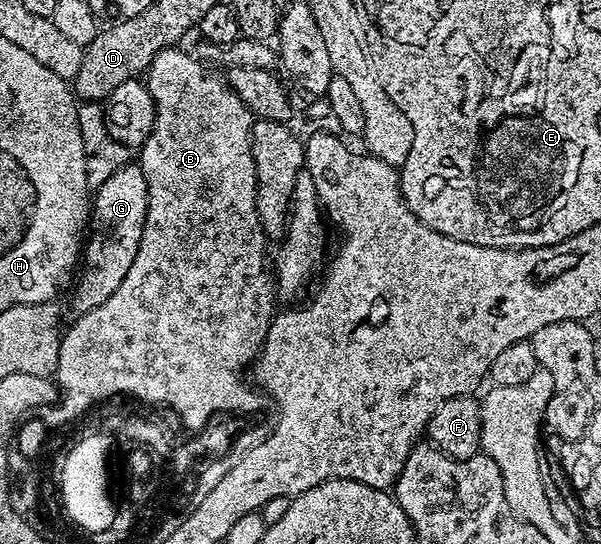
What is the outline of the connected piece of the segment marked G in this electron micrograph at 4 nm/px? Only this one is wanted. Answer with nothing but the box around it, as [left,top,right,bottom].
[71,165,149,313]

